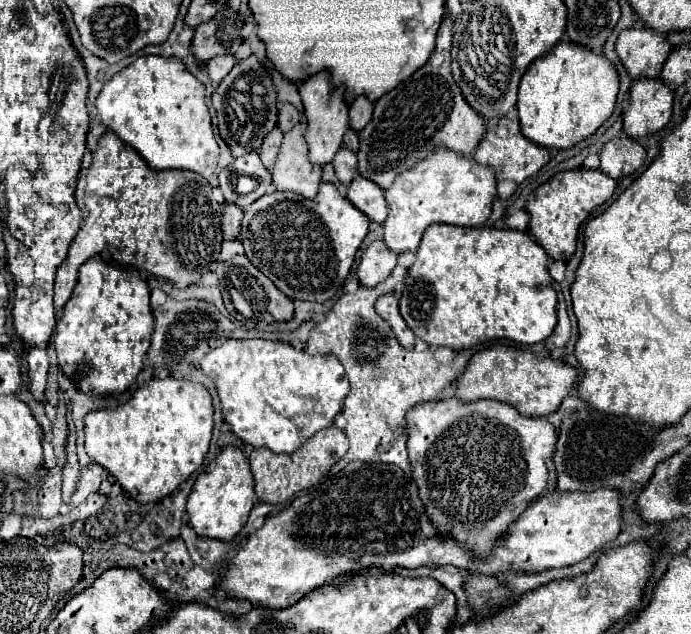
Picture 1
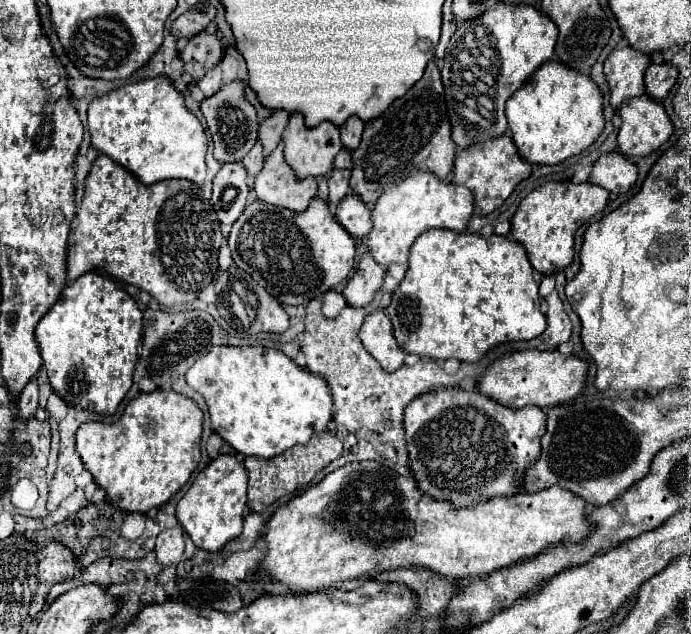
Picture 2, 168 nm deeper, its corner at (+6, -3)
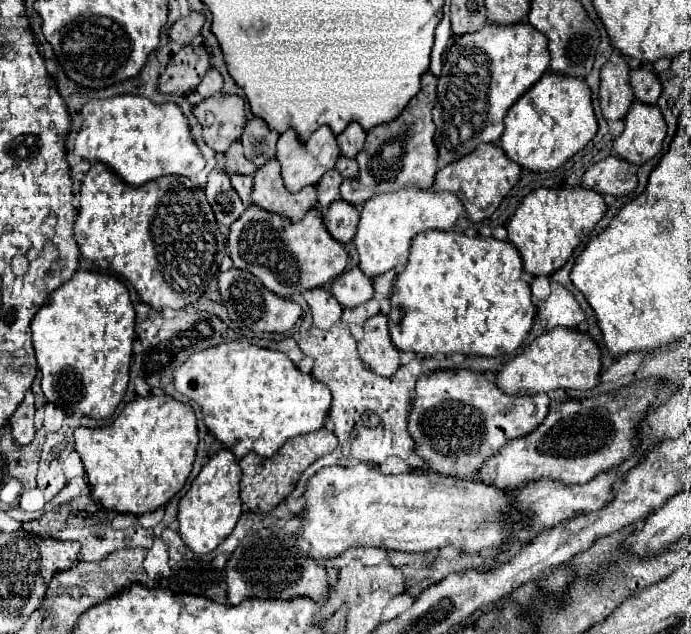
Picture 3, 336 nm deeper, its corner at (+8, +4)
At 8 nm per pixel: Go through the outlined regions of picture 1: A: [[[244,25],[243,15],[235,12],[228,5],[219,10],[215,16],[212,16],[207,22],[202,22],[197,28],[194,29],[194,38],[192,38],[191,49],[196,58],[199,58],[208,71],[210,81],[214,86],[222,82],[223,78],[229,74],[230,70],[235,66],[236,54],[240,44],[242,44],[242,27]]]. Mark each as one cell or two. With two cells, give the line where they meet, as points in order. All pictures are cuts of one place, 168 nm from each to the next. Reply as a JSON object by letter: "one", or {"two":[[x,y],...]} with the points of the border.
{"A":{"two":[[232,55],[230,53],[214,55],[205,63]]}}

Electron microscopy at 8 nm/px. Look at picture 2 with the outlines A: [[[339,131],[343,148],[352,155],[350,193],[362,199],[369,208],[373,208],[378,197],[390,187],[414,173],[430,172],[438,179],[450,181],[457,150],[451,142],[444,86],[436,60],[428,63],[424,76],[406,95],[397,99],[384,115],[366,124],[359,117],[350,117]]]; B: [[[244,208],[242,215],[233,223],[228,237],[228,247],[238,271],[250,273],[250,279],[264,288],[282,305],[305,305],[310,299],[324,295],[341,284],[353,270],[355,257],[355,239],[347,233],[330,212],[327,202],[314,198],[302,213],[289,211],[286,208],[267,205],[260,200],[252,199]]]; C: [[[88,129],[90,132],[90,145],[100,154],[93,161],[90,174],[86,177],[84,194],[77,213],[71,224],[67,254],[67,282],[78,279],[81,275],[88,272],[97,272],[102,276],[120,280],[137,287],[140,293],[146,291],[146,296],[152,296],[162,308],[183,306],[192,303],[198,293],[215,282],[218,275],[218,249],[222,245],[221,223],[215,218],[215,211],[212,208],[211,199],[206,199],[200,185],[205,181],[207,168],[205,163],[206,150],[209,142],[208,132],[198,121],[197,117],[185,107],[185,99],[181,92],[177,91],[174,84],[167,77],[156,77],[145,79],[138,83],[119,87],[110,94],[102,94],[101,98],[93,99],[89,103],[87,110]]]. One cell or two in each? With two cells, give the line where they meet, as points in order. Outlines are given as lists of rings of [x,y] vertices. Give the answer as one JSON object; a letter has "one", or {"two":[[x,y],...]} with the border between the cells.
{"A":{"two":[[365,124],[362,129],[359,145],[351,152]]},"B":"one","C":{"two":[[100,154],[106,154],[121,164],[143,184],[181,178],[199,185]]}}

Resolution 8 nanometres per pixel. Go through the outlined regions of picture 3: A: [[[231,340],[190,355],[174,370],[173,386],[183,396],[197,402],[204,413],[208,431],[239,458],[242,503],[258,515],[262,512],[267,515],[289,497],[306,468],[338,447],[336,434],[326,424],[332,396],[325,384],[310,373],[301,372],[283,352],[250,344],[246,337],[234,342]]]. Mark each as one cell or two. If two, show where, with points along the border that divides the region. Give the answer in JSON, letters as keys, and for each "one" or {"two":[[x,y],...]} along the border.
{"A":{"two":[[326,426],[314,431],[293,435],[270,456],[259,455],[251,450],[239,459]]}}

